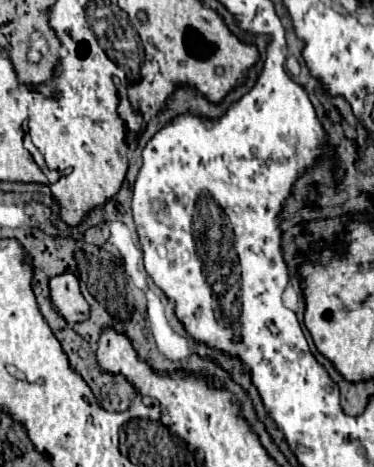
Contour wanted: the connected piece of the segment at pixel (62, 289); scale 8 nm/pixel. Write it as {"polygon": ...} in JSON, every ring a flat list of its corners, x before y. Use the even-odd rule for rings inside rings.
{"polygon":[[70,273,56,275,50,281,50,295,52,295,52,303,60,309,60,315,70,325,84,321,84,319,78,319,78,317,90,317,90,305,82,297,78,281,76,281,74,275,70,275]]}

